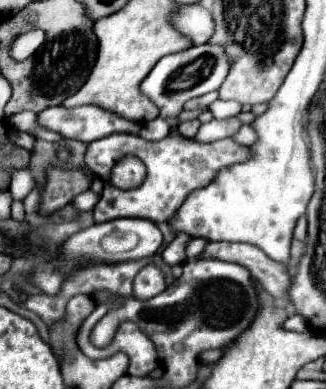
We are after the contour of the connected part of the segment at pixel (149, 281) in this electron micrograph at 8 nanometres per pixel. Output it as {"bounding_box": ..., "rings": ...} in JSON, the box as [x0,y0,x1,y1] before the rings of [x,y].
{"bounding_box":[133,264,167,300],"rings":[[[147,264],[133,280],[133,296],[139,300],[149,300],[167,288],[163,272],[155,264]]]}

